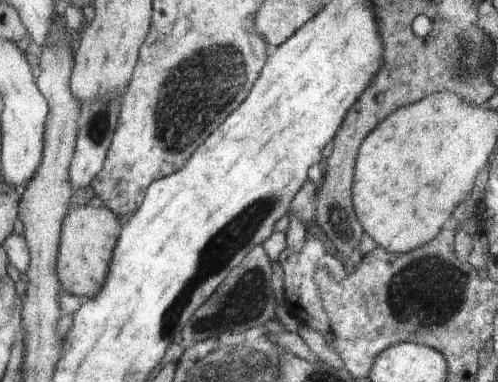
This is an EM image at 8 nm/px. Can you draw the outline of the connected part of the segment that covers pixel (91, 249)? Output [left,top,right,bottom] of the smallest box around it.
[59,206,125,300]

